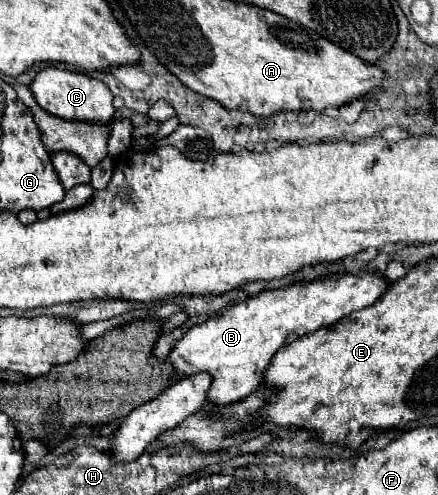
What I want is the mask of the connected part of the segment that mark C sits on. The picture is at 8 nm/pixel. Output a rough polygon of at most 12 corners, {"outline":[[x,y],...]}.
{"outline":[[44,67],[30,91],[62,119],[110,123],[110,89],[84,73]]}

